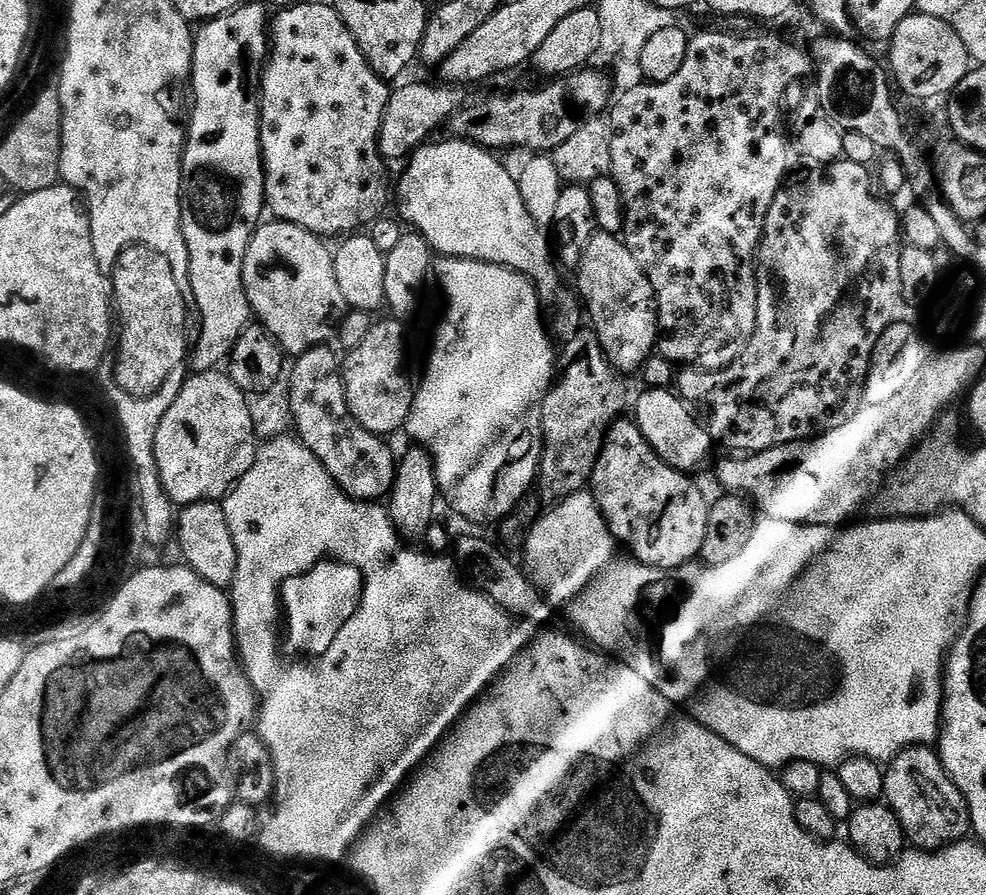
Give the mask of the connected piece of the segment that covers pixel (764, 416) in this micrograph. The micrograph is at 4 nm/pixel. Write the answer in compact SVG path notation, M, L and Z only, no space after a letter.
M835 160L833 164L813 167L813 172L805 176L793 175L780 189L770 206L764 219L764 233L760 239L760 248L756 251L754 267L756 270L756 293L758 306L756 307L756 329L750 342L740 352L740 356L730 366L721 372L707 372L704 368L684 366L679 369L680 377L674 385L675 391L681 400L697 409L705 408L708 413L702 416L703 423L708 429L710 438L717 445L725 444L732 454L751 454L765 452L774 446L793 444L799 440L810 440L820 436L823 432L834 430L842 426L842 422L850 422L854 414L864 404L864 387L868 381L868 371L874 358L874 350L878 346L878 338L897 319L896 311L904 300L902 290L902 220L890 205L879 200L872 193L874 176L868 173L869 169L858 162L849 160Z

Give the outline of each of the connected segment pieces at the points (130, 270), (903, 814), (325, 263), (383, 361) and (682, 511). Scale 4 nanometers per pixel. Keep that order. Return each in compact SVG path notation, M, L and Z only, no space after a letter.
M134 243L124 250L116 265L110 269L110 291L114 297L114 308L119 319L120 316L124 319L124 333L121 336L119 333L114 348L114 382L122 386L126 394L139 400L162 390L166 378L170 378L174 370L185 367L190 356L190 304L181 277L180 280L176 277L176 268L170 257L152 251L156 250L147 244Z
M913 746L899 752L884 773L883 799L894 810L898 822L902 822L905 841L913 849L937 852L969 835L966 798L962 798L935 747Z
M267 222L257 227L244 263L244 289L255 319L289 357L327 345L340 331L346 315L338 287L336 258L325 241L291 222Z
M387 318L381 322L373 323L370 334L366 336L366 342L362 346L351 349L347 353L342 364L344 373L344 389L350 406L350 414L366 430L370 430L375 436L391 437L391 432L396 432L408 423L408 415L412 409L412 397L414 395L414 384L408 381L408 372L404 369L404 328L405 325L395 318Z
M621 418L614 421L606 434L594 466L590 491L617 545L625 549L628 547L631 559L651 568L680 568L683 564L693 563L700 555L702 542L706 542L710 500L704 497L703 490L692 480L695 479L689 473L674 470L652 449L635 419Z

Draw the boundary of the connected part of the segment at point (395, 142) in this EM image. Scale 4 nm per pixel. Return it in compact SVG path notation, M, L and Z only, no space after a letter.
M435 82L436 84L404 84L401 88L393 87L388 94L386 110L380 118L380 155L385 161L400 160L411 157L412 153L425 143L429 138L435 137L440 127L447 125L452 116L459 112L466 103L463 87L447 82Z

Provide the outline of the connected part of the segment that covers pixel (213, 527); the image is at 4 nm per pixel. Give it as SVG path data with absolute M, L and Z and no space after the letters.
M215 500L194 502L179 509L175 521L175 543L180 543L180 552L184 555L183 563L197 572L210 586L228 590L236 580L238 570L238 550L234 546L234 534L226 522L223 503Z

